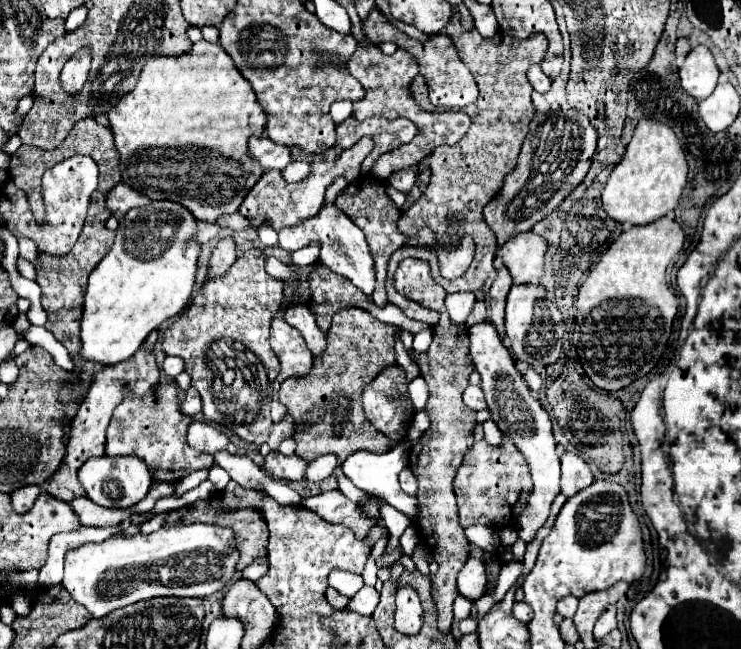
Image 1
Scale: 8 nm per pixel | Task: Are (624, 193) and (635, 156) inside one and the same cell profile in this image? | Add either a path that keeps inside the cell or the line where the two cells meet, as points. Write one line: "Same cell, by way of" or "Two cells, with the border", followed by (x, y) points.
Same cell, by way of (627, 175)

